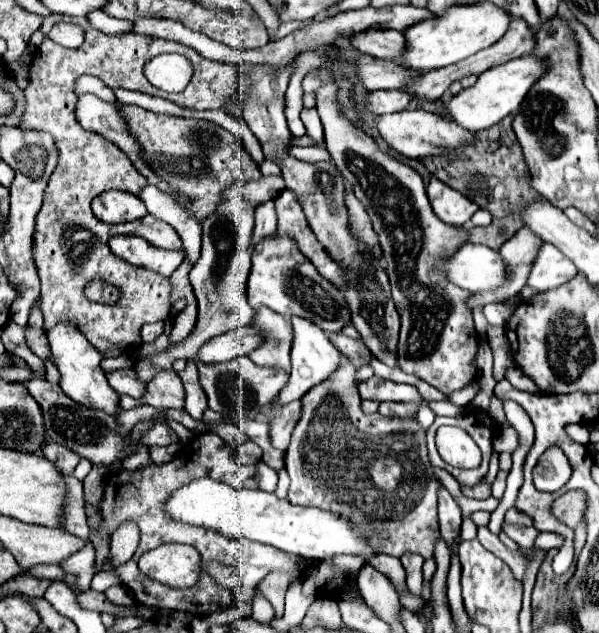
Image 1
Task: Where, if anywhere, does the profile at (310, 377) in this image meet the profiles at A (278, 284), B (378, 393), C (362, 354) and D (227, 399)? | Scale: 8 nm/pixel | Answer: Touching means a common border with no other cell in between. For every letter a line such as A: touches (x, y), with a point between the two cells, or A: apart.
A: touches (308, 319)
B: apart
C: touches (333, 344)
D: touches (283, 387)

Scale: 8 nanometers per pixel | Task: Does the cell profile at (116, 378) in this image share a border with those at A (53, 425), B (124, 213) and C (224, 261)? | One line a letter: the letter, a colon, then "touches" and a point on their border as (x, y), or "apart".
A: apart
B: apart
C: touches (139, 375)

